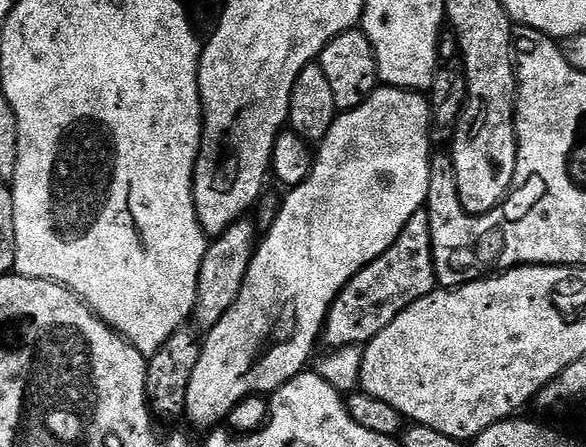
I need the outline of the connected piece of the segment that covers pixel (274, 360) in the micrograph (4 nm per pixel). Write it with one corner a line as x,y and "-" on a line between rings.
388,85
378,86
363,105
355,109
338,114
337,119
331,125
327,137
321,140
313,157
313,168
303,181
303,185
292,188
289,195
280,204
277,219
264,232
263,238
257,244
257,252
253,255
251,265
247,269
247,277
243,281
243,289
239,289
239,297
227,313
223,313
221,320
214,327
208,328
204,336
201,352
199,353
199,365
195,365
195,373
191,377
191,385
187,389
187,405
185,406
184,418
190,419
197,427
213,429
224,424
229,418
231,409
239,405
239,401
248,399
250,395
268,396
280,389
284,383
290,383
295,376
310,366
314,358
313,346
319,343
325,329
325,318
329,315
331,305
337,299
342,289
354,279
360,271
371,261
375,261
384,251
393,244
403,233
407,221
415,217
415,213
422,210
429,201
429,182
431,181
431,103
424,94
416,91
406,91
403,87
391,87

